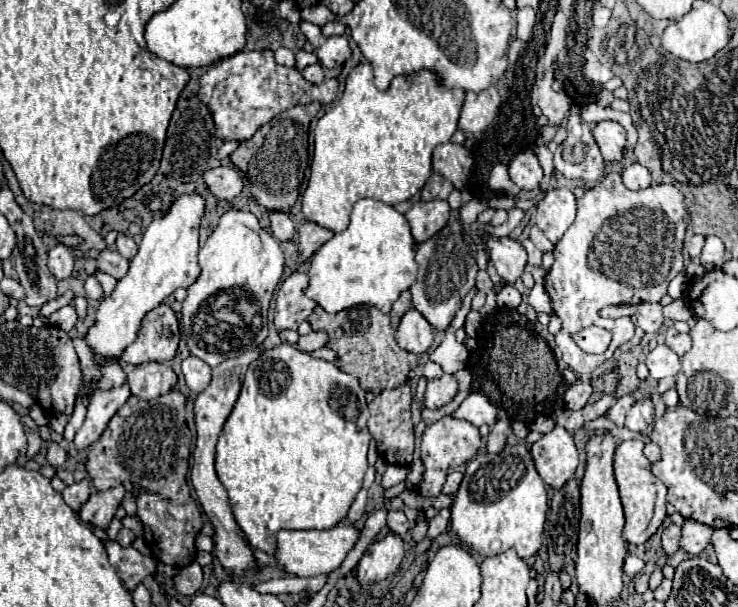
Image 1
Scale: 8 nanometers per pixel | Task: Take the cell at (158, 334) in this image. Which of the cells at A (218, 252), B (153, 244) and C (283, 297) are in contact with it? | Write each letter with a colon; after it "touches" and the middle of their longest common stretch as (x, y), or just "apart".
A: touches (179, 323)
B: touches (136, 335)
C: apart

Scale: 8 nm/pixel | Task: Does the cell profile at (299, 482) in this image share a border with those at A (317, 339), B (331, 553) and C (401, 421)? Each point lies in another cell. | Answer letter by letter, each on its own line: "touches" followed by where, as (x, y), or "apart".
A: touches (302, 350)
B: touches (298, 529)
C: touches (367, 422)

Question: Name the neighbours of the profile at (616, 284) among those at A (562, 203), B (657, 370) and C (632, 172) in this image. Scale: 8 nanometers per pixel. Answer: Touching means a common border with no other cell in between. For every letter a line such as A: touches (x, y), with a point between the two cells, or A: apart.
A: touches (571, 224)
B: apart
C: touches (631, 189)

